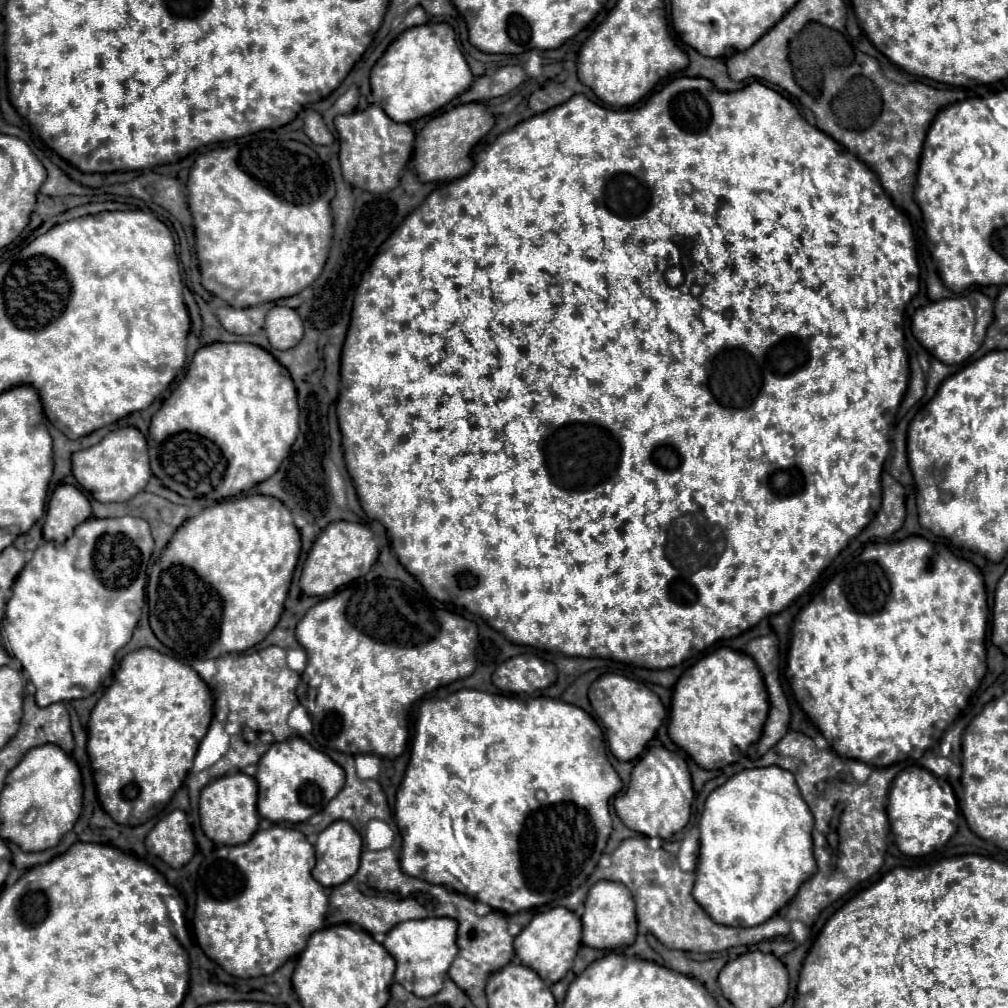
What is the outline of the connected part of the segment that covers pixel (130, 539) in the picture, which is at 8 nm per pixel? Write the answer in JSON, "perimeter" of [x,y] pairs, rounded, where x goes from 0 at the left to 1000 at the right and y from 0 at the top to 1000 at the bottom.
{"perimeter":[[[130,512],[102,514],[102,516],[88,514],[86,518],[76,522],[74,530],[64,540],[45,538],[43,542],[39,542],[33,548],[33,554],[25,560],[25,563],[21,565],[21,569],[17,571],[17,575],[13,579],[13,589],[7,597],[7,607],[5,607],[1,620],[1,632],[5,645],[11,651],[17,653],[21,657],[23,665],[29,669],[29,675],[33,677],[33,681],[37,685],[35,692],[37,692],[39,700],[49,700],[49,698],[55,698],[55,696],[68,696],[68,694],[76,694],[76,692],[88,692],[90,688],[94,688],[100,683],[102,673],[106,669],[110,669],[110,665],[112,665],[116,645],[120,645],[130,635],[132,625],[138,617],[140,603],[144,599],[144,577],[146,577],[146,562],[148,562],[150,550],[152,550],[152,534],[150,534],[150,528],[148,528],[148,520],[140,514],[130,514]]]}

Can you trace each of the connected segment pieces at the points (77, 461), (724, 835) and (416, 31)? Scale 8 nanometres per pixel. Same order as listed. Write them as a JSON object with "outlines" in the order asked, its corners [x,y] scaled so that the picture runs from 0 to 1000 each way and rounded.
{"outlines":[[[[132,423],[108,429],[98,440],[74,448],[70,458],[76,478],[98,498],[126,498],[134,490],[138,490],[150,474],[146,437]]],[[[747,762],[735,764],[725,770],[717,780],[709,782],[701,796],[693,815],[693,857],[688,891],[699,901],[699,905],[721,919],[753,919],[769,909],[793,883],[811,859],[807,851],[807,808],[803,806],[789,770],[777,762]]],[[[428,22],[402,30],[376,58],[376,62],[368,69],[368,101],[378,105],[382,113],[392,121],[410,121],[434,111],[449,97],[457,95],[467,85],[467,81],[469,81],[469,73],[453,46],[449,28],[443,22]]]]}

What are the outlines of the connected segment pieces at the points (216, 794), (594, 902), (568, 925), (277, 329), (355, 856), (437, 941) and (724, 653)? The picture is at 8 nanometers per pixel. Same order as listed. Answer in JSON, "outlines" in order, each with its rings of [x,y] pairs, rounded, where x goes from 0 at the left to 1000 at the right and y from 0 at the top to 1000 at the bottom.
{"outlines":[[[[235,766],[235,768],[225,768],[225,770],[219,770],[219,772],[207,776],[199,784],[197,808],[199,808],[201,825],[213,837],[233,839],[233,837],[245,835],[255,825],[255,819],[257,819],[255,776],[253,776],[253,772],[245,770],[241,766]]],[[[592,875],[580,893],[580,907],[578,913],[578,937],[586,940],[612,940],[612,938],[626,938],[632,929],[632,913],[630,913],[630,895],[624,883],[616,879],[616,875]]],[[[559,899],[533,907],[511,931],[511,946],[517,950],[521,958],[533,962],[533,966],[537,966],[537,970],[541,970],[541,974],[545,976],[555,974],[566,962],[574,938],[576,938],[576,913]]],[[[271,304],[263,313],[263,329],[271,345],[287,347],[301,335],[301,319],[291,306]]],[[[334,813],[326,817],[313,837],[314,859],[311,871],[324,881],[344,875],[356,861],[358,839],[358,829],[346,815]]],[[[424,911],[424,913],[404,913],[394,917],[388,925],[384,925],[384,931],[380,938],[390,946],[394,954],[392,962],[392,974],[402,978],[406,984],[424,990],[434,986],[438,982],[443,962],[453,950],[453,913],[449,911]]],[[[713,643],[682,663],[672,675],[664,730],[695,762],[713,764],[739,750],[743,740],[755,732],[761,706],[761,685],[747,653],[725,643]]]]}

